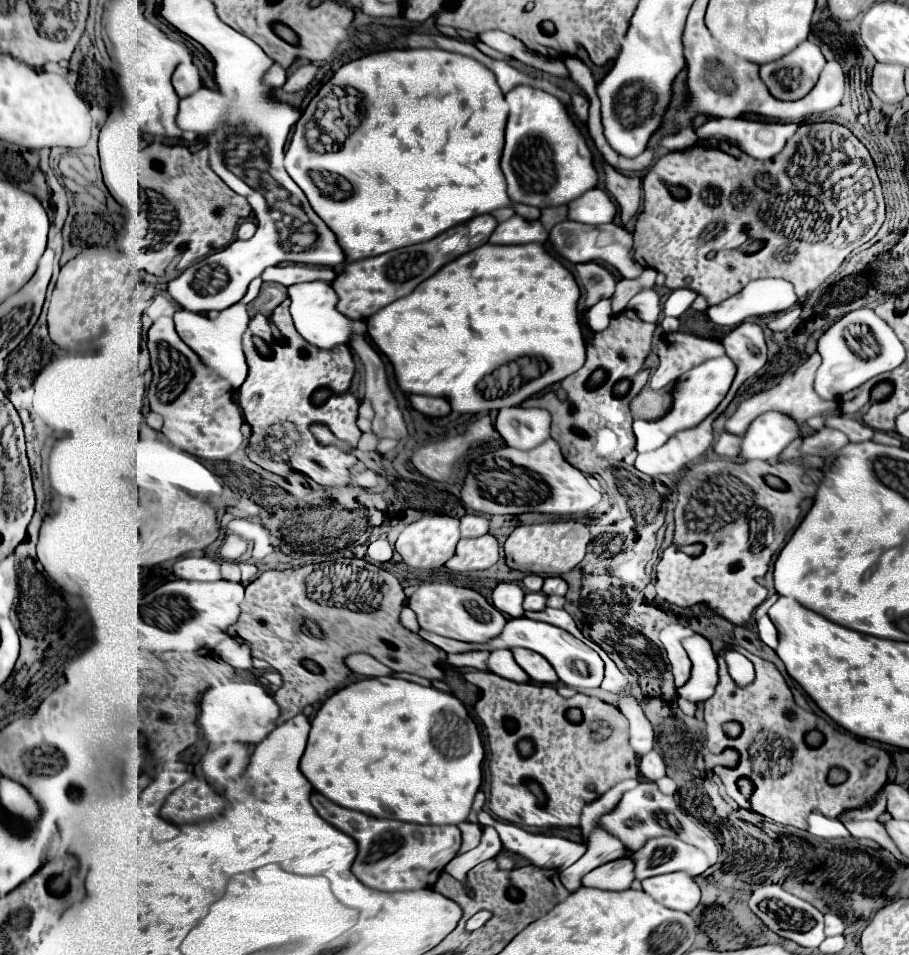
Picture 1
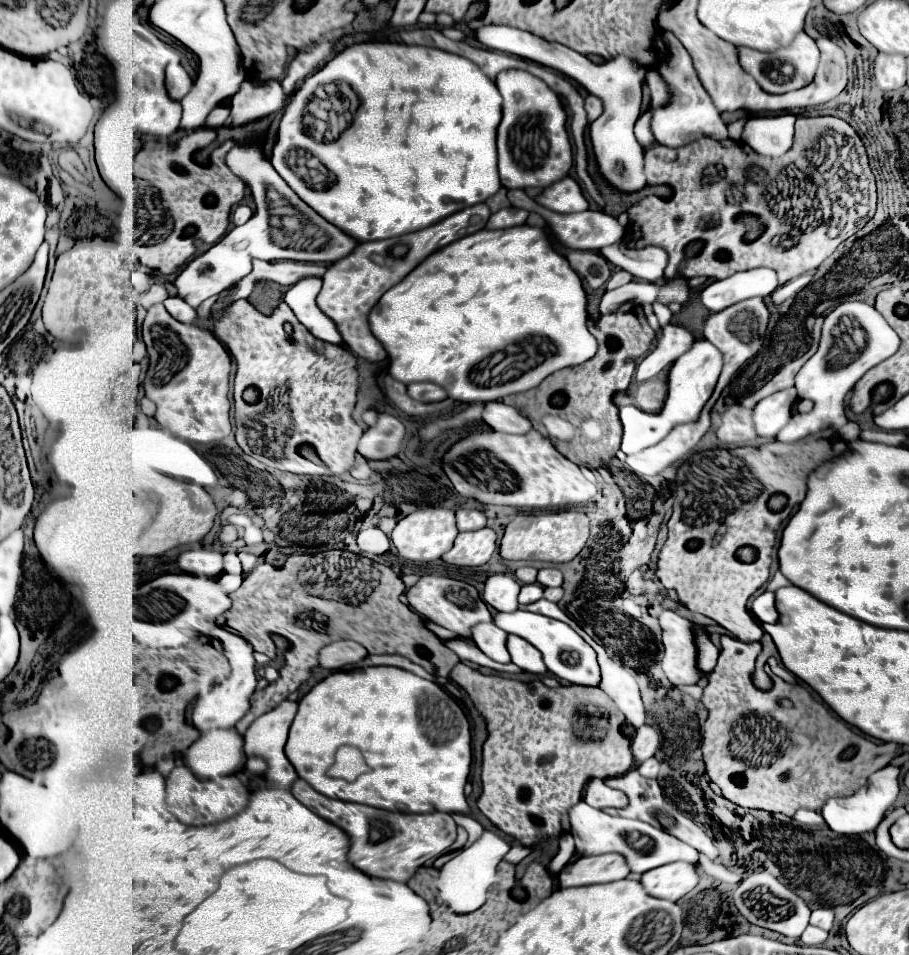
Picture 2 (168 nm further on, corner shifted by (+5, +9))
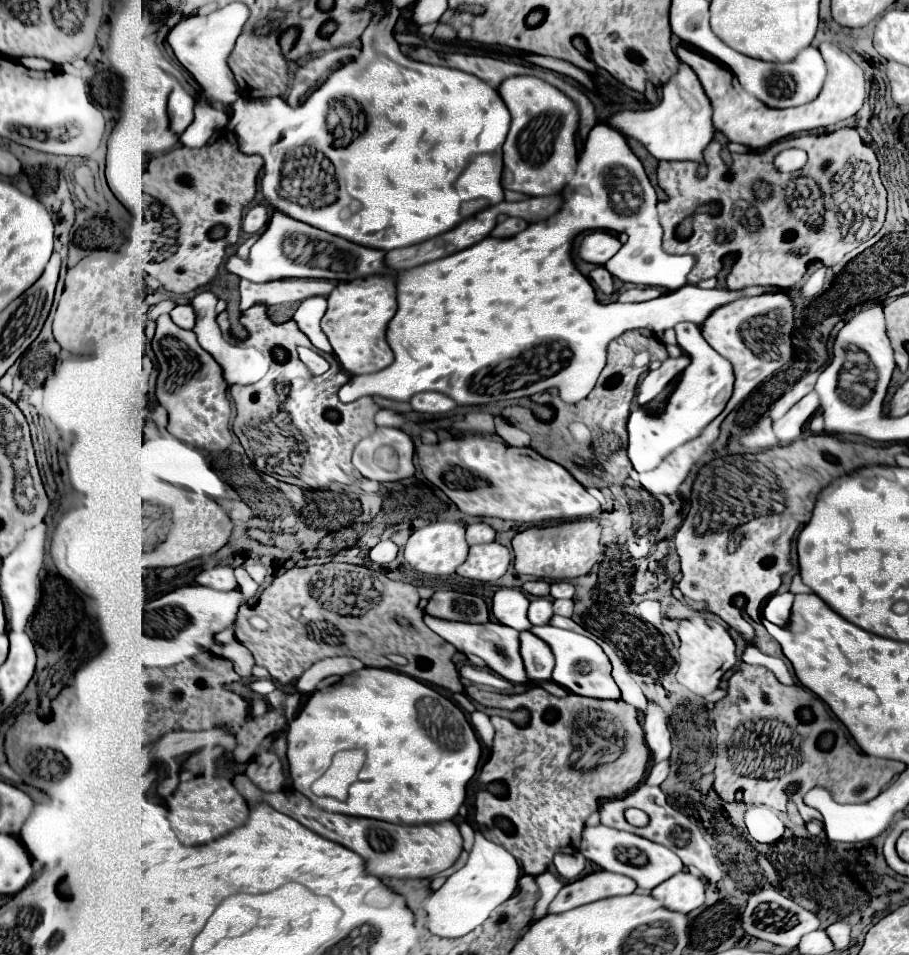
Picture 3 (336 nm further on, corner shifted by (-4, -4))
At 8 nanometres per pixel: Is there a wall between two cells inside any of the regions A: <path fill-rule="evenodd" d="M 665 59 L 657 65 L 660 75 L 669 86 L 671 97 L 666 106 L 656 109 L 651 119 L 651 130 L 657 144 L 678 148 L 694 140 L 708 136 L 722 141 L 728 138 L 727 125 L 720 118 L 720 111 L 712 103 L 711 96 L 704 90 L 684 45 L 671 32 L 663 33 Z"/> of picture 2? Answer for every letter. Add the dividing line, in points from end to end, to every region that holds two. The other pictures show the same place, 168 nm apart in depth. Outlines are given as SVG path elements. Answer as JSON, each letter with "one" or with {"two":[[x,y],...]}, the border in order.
{"A":"one"}

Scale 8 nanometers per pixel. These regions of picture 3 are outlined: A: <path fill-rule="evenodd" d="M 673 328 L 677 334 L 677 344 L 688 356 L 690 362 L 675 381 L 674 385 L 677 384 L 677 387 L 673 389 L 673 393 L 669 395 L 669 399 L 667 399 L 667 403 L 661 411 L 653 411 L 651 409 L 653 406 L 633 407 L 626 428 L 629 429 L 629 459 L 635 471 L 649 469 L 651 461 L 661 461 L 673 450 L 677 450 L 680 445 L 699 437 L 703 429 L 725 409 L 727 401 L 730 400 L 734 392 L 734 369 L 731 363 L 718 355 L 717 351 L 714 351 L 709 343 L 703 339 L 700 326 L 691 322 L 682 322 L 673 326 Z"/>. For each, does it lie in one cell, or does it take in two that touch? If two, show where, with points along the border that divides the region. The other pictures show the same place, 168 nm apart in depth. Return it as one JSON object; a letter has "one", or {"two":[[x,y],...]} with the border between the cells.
{"A":"one"}

